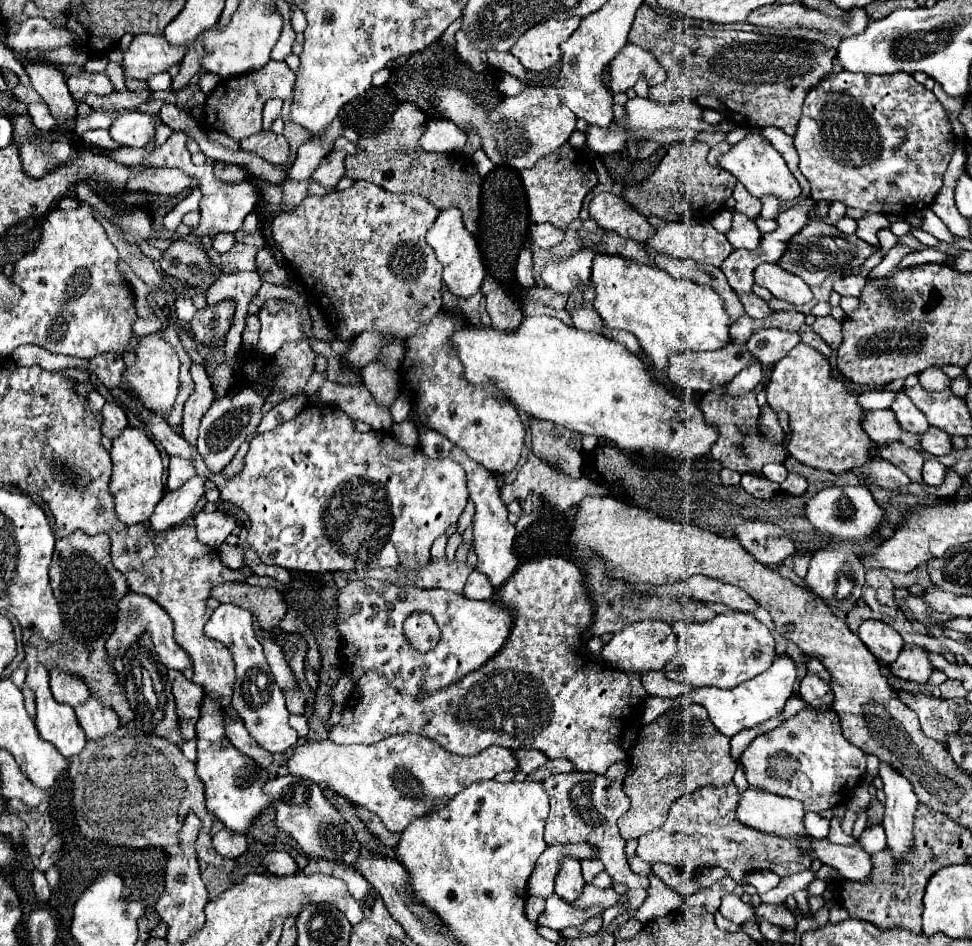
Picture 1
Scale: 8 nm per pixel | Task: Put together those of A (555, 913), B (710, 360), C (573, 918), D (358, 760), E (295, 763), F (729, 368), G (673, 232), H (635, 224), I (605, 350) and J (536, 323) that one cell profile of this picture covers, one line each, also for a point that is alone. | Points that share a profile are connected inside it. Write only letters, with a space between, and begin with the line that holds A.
A C
B F
D E
G
H
I J

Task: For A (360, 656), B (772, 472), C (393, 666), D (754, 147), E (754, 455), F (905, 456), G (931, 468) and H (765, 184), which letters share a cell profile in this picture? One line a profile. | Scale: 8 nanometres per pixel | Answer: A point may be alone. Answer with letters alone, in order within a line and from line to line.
A C
B
D H
E
F
G

